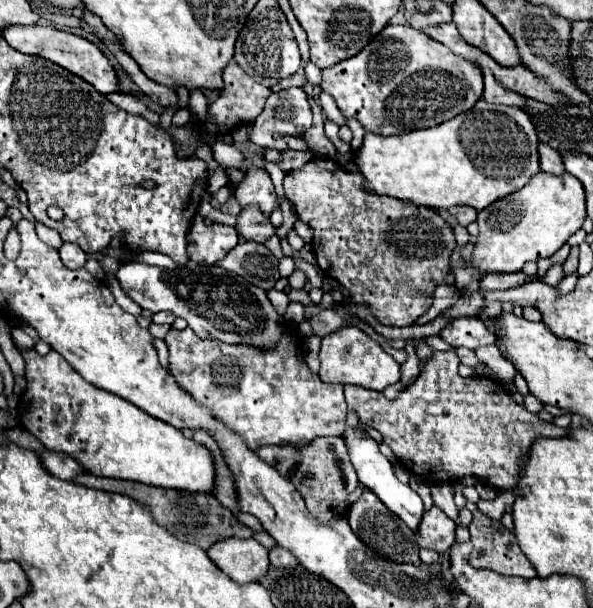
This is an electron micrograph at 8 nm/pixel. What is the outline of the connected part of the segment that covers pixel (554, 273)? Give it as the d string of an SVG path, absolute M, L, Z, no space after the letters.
M553 265L553 267L545 273L545 277L541 277L541 281L547 283L547 285L551 285L551 287L555 287L561 279L563 279L563 267L561 267L561 265Z

